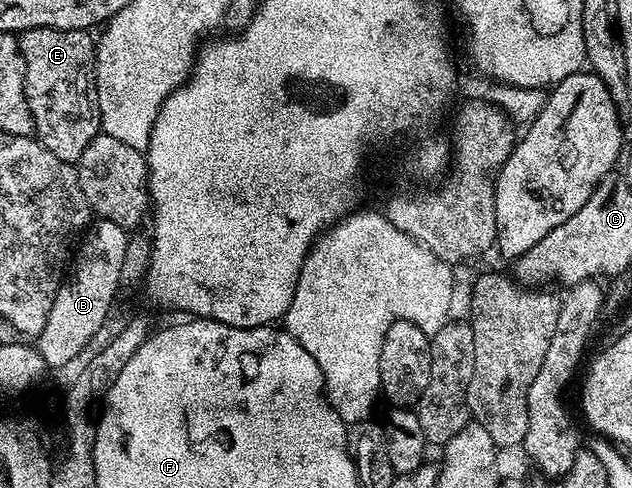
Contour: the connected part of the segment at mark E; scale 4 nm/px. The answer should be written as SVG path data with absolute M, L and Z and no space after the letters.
M36 27L35 29L24 29L17 34L18 46L22 52L24 59L24 71L26 72L26 98L28 99L28 107L32 111L32 119L34 120L34 133L37 140L42 142L44 147L48 147L48 151L52 151L52 155L56 155L56 159L64 159L71 163L77 163L80 155L84 155L84 147L88 147L88 143L92 143L94 136L100 132L100 118L96 108L96 97L92 90L96 85L96 41L95 38L85 29L49 29L48 27Z

